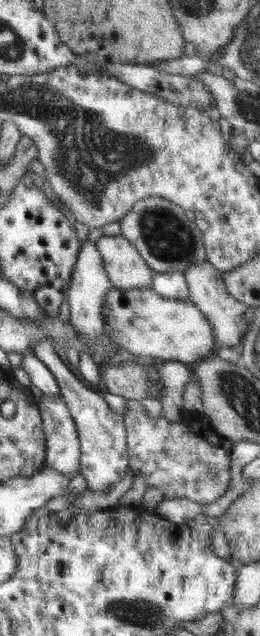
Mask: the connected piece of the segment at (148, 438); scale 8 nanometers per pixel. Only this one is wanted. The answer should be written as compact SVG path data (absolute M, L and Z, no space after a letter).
M127 400L124 413L129 467L139 471L148 486L157 487L166 498L186 498L198 505L219 499L230 485L229 461L234 442L215 435L202 425L146 416L140 400Z

